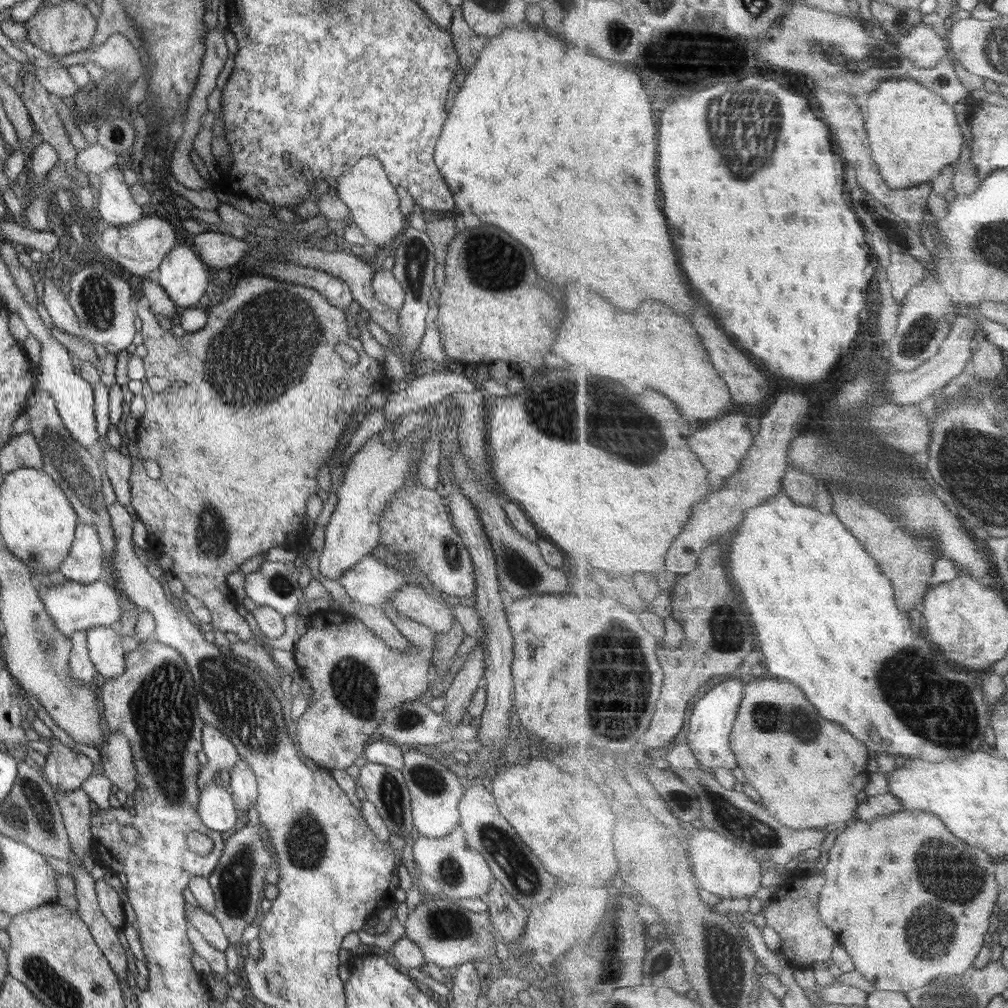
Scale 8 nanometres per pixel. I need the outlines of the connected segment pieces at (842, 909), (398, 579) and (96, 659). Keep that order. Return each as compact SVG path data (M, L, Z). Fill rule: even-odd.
M900 810L891 816L878 816L873 820L862 821L855 819L855 823L847 824L843 832L834 840L834 845L828 851L828 863L824 866L827 873L827 884L820 894L819 912L827 926L838 936L844 949L850 955L855 969L871 982L878 990L907 993L916 988L927 986L931 978L937 978L941 974L962 975L974 966L975 959L980 950L986 944L986 934L990 930L990 918L995 918L999 908L999 880L996 877L997 864L987 851L979 847L972 847L963 839L957 838L946 823L936 814L923 812L922 810Z
M363 556L341 575L339 586L349 600L381 608L395 591L402 588L405 581L405 574L397 565L387 566L383 562L377 562L377 558L373 556Z
M92 626L86 629L87 656L99 676L111 680L123 671L127 651L114 627Z

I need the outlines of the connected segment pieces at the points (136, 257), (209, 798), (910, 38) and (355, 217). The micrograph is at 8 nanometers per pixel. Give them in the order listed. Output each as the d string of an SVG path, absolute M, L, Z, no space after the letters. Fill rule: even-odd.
M151 213L142 216L133 224L105 228L94 243L96 250L101 252L103 256L119 262L125 270L129 270L131 274L139 274L139 276L155 270L161 259L165 258L165 255L177 244L175 242L175 231L171 225L165 219L156 217Z
M212 780L198 794L197 814L209 832L221 833L230 830L237 820L236 808L229 792L222 784Z
M919 23L905 37L894 41L903 56L907 56L919 68L934 68L947 55L945 42L932 26Z
M364 156L360 158L349 171L345 172L339 179L332 182L335 187L337 196L344 202L348 208L348 212L351 216L351 221L361 230L365 235L367 243L371 243L377 247L382 244L393 244L393 238L395 238L405 227L405 216L401 214L398 207L398 196L396 188L386 178L385 172L381 163L373 156Z

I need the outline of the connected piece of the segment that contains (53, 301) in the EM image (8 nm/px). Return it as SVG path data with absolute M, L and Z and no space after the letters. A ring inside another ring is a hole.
M45 278L43 280L41 300L49 317L51 317L53 326L59 327L62 331L70 335L77 335L81 338L79 323L77 323L75 314L68 305L65 296L61 293L60 285Z

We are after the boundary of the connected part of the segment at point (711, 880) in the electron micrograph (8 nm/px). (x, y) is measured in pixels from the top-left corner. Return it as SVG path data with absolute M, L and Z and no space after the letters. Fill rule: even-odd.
M713 829L688 830L685 842L700 888L722 898L746 898L761 888L761 864L755 854Z

